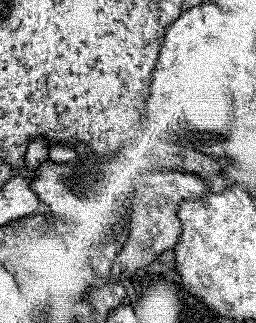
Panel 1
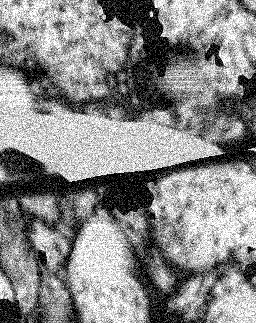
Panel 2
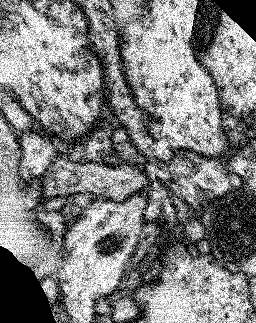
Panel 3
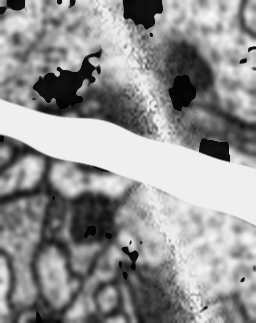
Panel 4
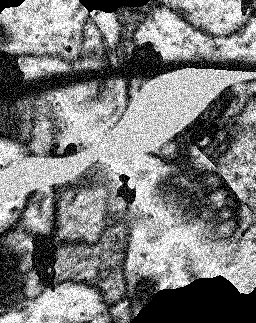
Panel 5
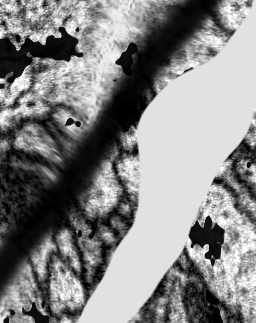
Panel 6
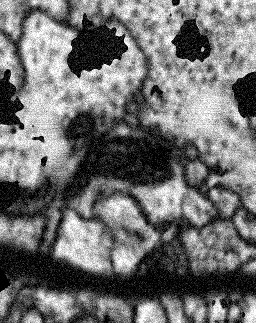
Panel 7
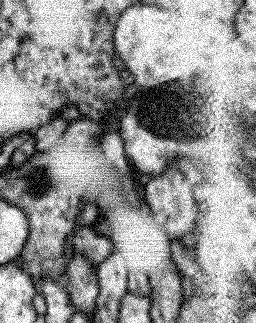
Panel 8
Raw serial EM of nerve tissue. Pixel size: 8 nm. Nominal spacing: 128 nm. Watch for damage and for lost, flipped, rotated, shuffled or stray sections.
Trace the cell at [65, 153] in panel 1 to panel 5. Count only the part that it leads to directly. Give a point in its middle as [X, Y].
[217, 198]

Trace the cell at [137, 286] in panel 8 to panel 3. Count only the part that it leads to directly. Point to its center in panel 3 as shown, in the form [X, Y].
[37, 149]

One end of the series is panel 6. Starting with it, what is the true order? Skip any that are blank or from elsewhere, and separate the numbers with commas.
6, 8, 7, 4, 1, 5, 2, 3

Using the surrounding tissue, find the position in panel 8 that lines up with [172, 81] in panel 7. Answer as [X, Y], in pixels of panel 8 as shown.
[87, 54]

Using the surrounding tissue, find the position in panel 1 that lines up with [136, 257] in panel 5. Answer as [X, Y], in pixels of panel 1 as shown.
[1, 222]

